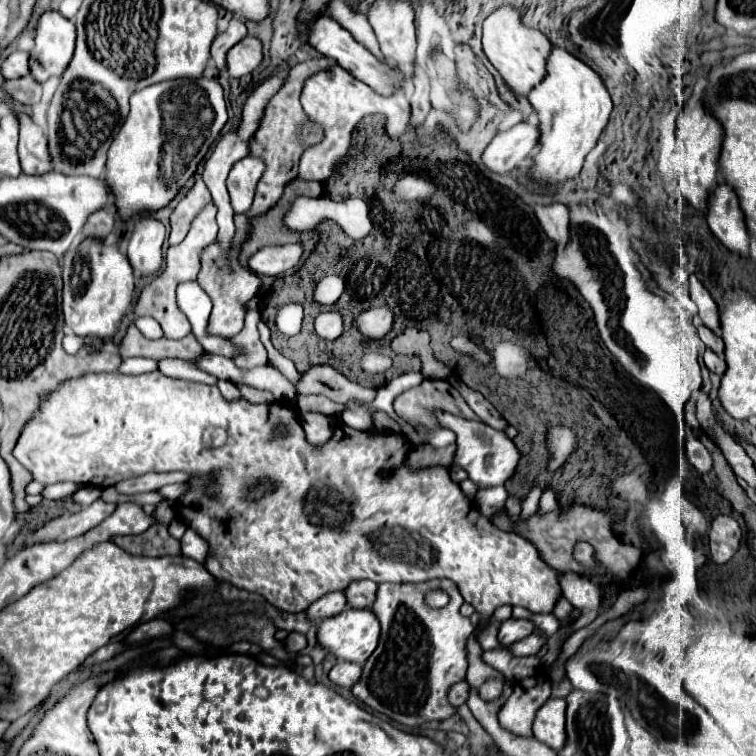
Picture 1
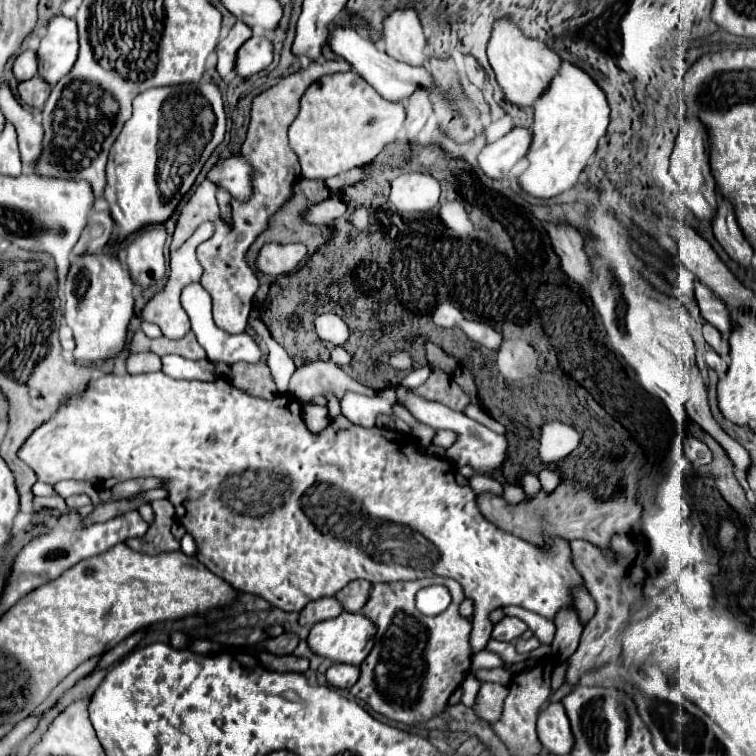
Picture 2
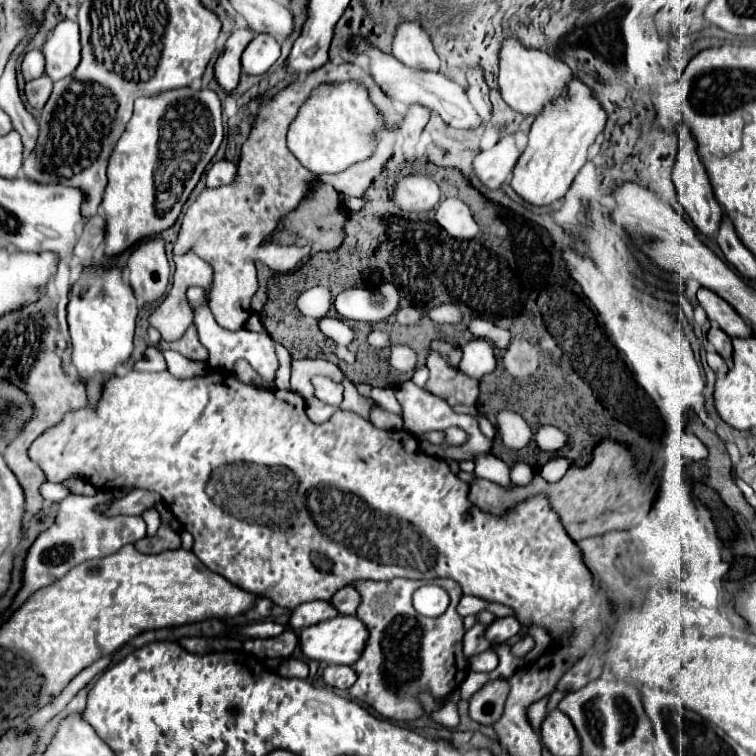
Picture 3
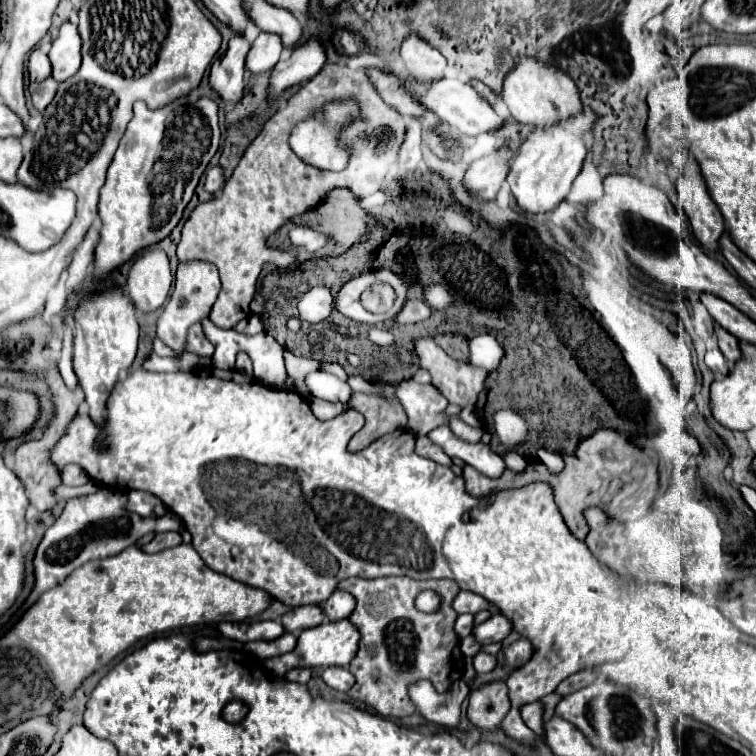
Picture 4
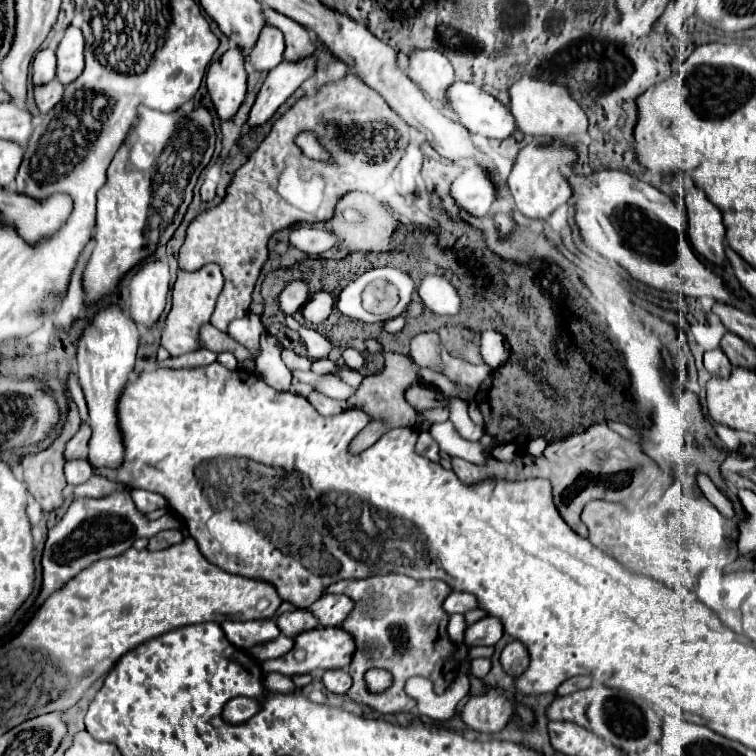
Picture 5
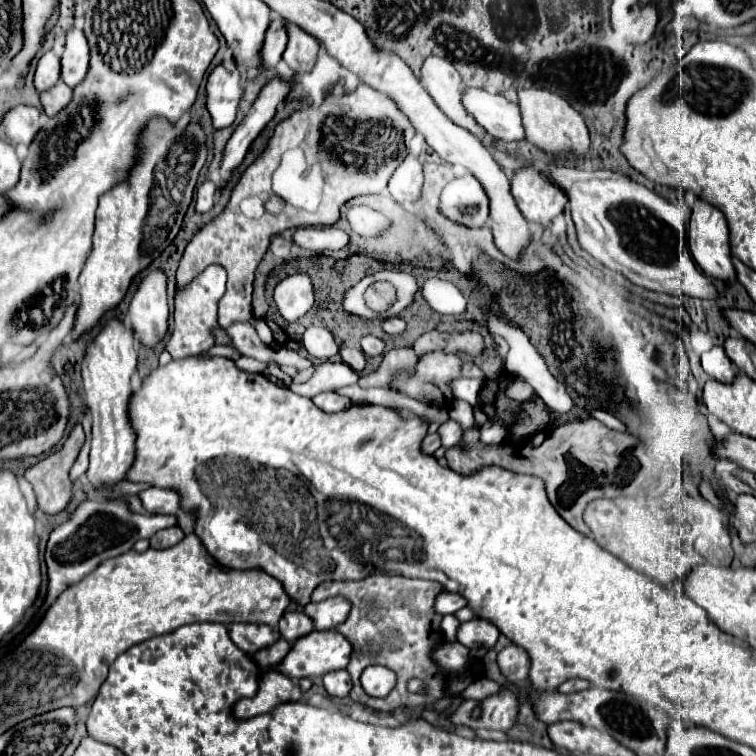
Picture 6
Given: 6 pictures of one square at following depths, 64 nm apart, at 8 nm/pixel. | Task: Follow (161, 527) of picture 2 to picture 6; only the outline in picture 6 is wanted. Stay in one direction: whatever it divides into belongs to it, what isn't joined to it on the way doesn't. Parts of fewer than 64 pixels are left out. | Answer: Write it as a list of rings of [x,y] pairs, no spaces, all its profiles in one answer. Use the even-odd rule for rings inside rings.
[[[178,526],[164,528],[164,530],[156,532],[156,534],[150,538],[150,548],[164,550],[164,548],[170,548],[170,546],[178,544],[182,538],[184,538],[184,532],[182,532]]]

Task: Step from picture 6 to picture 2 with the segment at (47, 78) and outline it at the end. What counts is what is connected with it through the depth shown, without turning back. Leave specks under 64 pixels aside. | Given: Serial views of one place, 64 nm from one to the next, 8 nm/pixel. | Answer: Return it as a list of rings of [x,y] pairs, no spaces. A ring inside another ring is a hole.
[[[24,50],[14,60],[14,74],[18,80],[30,80],[38,74],[36,72],[36,50]]]

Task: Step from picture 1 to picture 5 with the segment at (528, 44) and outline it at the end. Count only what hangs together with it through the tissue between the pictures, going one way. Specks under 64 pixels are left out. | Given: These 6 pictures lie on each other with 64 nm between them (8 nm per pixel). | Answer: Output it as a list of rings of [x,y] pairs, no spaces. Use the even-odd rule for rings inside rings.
[[[522,78],[510,86],[510,100],[512,100],[510,108],[516,118],[516,124],[526,136],[560,140],[560,138],[574,138],[586,132],[588,128],[584,110],[572,100],[570,92],[560,84],[540,82],[534,78]]]

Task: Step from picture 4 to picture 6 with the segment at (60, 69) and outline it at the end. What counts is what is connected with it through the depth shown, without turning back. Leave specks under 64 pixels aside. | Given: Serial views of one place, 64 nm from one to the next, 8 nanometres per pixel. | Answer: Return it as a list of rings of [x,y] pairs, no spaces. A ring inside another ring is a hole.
[[[70,30],[66,34],[66,50],[62,56],[62,82],[66,82],[70,88],[76,88],[80,80],[88,74],[88,62],[90,62],[90,46],[82,30]]]

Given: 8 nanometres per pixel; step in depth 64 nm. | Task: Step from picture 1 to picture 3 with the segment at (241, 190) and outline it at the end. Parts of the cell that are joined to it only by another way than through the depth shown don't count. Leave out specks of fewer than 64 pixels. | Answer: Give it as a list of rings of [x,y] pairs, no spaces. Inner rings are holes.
[[[220,160],[206,172],[206,186],[218,188],[222,184],[230,184],[234,176],[236,176],[236,164],[228,160]]]

